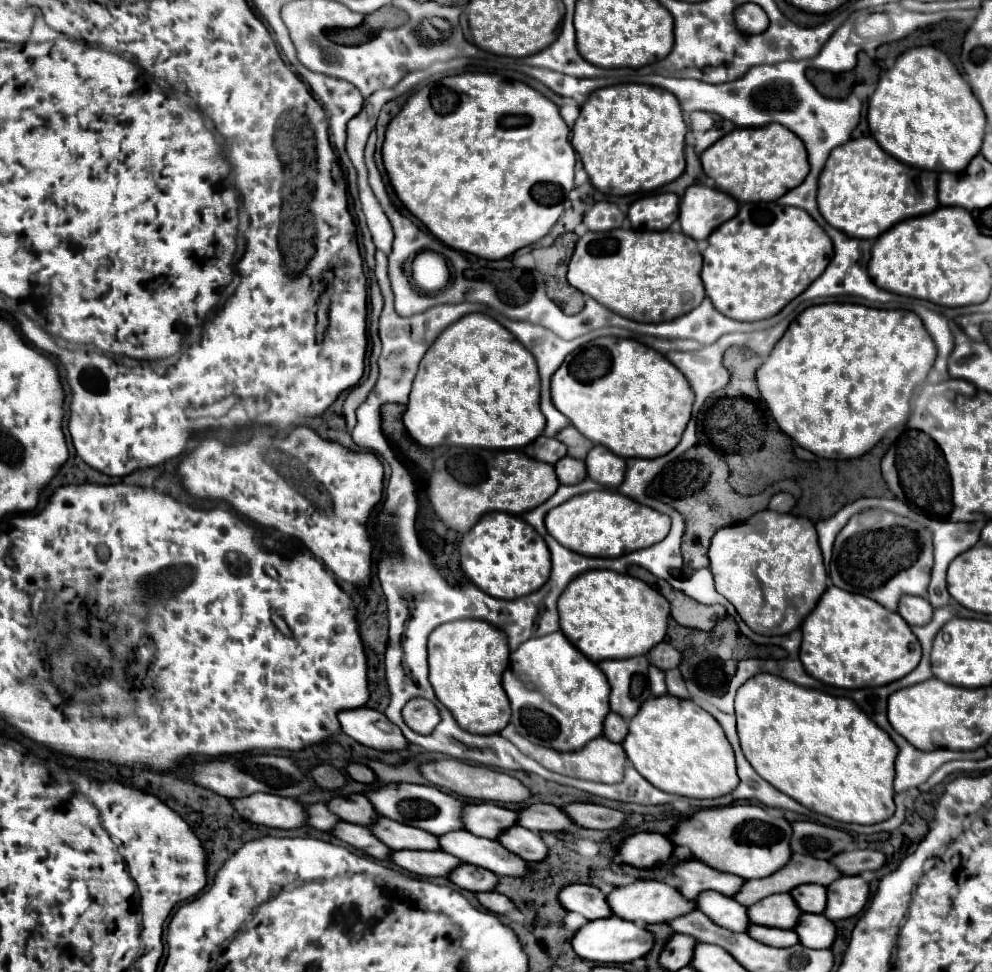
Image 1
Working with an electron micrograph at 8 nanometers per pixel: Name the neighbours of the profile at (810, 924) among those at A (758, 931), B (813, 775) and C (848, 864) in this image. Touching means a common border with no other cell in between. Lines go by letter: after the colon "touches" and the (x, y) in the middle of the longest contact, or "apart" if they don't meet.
A: touches (797, 935)
B: apart
C: apart

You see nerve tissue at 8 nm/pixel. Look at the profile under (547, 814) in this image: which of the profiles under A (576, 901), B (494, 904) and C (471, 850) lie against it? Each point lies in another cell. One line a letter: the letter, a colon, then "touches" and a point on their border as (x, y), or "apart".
A: apart
B: apart
C: apart

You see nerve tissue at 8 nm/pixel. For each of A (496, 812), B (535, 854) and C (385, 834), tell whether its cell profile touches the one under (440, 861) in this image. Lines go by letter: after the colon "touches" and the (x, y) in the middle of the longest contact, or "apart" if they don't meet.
A: apart
B: apart
C: touches (416, 849)

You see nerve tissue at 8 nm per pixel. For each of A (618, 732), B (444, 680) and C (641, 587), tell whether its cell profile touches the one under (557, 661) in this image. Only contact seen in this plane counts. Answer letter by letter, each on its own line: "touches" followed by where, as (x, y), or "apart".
A: touches (604, 721)
B: touches (504, 689)
C: touches (577, 648)

